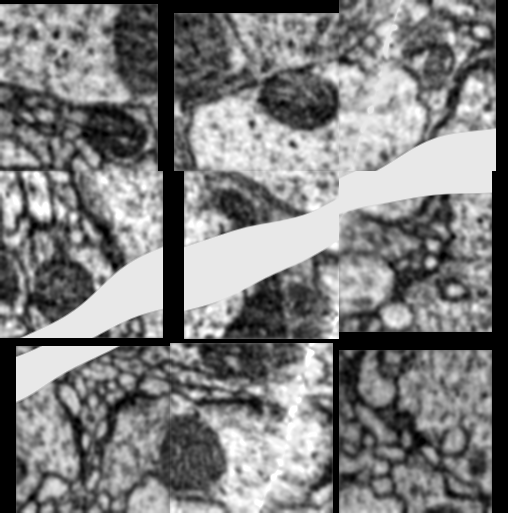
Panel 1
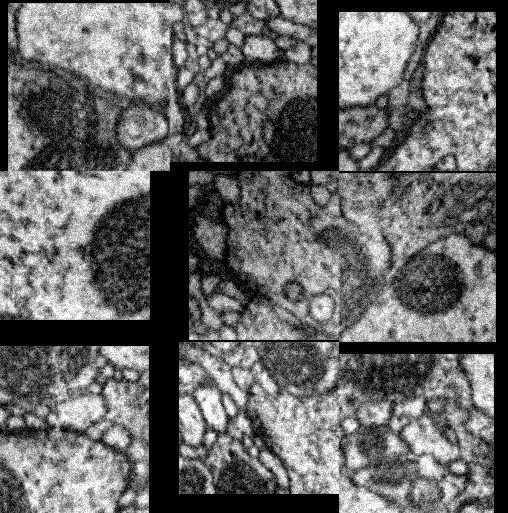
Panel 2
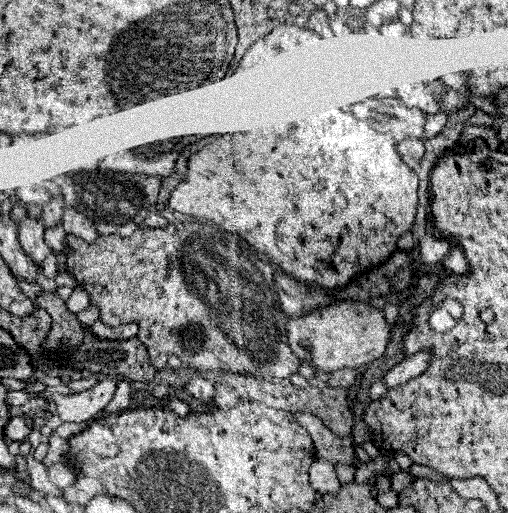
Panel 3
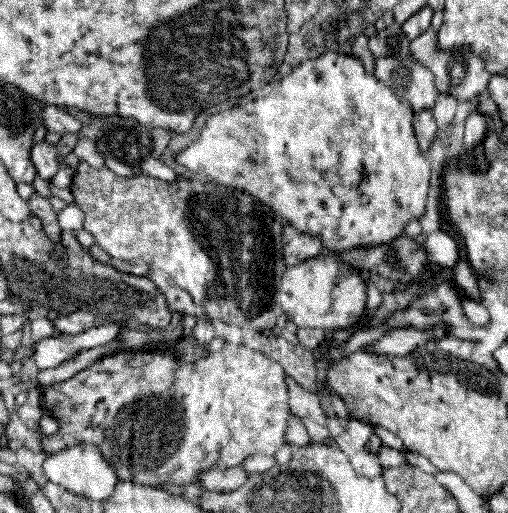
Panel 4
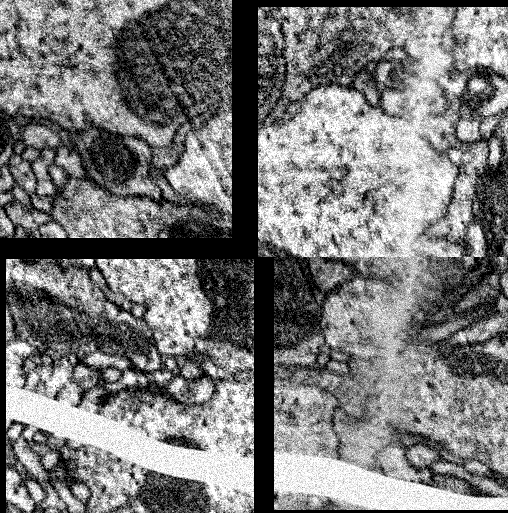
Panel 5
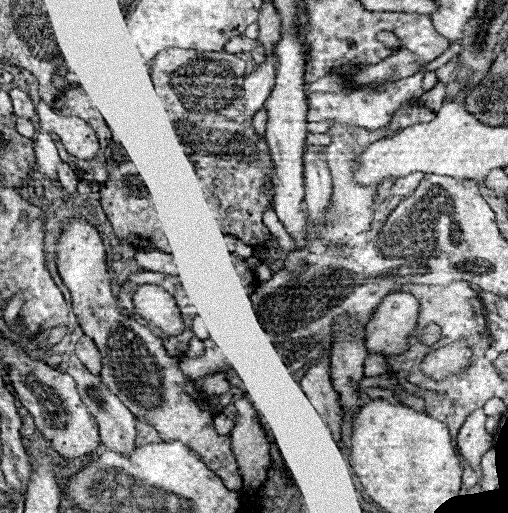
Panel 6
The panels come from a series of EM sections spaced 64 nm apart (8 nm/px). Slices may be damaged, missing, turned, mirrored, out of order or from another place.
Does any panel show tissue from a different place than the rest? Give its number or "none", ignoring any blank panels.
6

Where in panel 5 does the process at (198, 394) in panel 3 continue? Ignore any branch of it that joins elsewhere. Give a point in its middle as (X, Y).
(192, 371)

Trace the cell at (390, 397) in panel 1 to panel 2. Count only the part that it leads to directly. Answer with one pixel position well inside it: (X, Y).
(213, 237)

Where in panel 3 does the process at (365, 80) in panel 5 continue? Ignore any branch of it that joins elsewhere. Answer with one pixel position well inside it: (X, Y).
(319, 22)

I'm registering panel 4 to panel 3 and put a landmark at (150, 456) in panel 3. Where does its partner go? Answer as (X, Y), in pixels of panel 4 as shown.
(133, 400)

